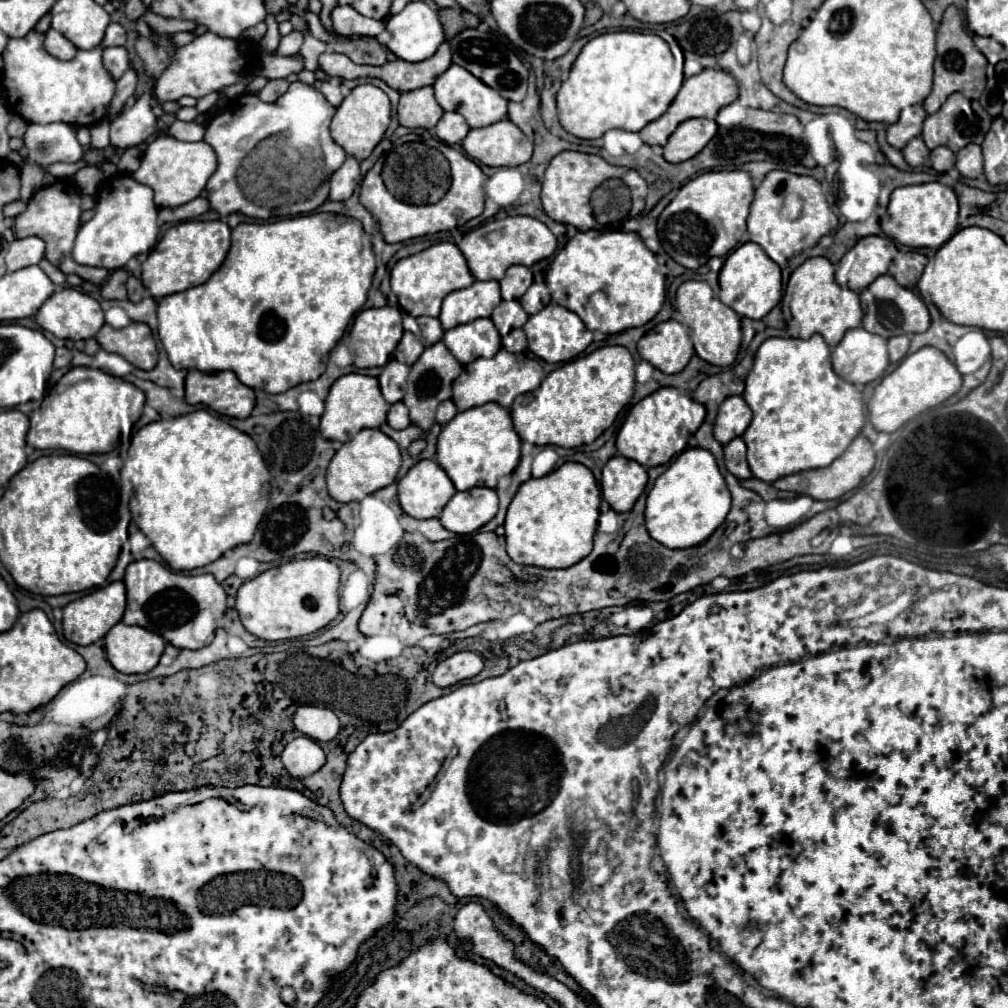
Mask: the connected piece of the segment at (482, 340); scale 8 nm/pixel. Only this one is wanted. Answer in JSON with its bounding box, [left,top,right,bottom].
[443,318,501,366]

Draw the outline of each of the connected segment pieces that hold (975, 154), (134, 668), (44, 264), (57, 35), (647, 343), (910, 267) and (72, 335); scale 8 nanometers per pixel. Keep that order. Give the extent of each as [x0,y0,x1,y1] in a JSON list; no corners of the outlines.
[[955,144,983,178],[105,624,165,674],[39,260,65,286],[43,28,77,60],[637,320,695,374],[889,252,927,288],[37,288,105,340]]

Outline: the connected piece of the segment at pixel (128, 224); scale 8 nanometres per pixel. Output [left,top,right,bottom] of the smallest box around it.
[73,176,159,270]

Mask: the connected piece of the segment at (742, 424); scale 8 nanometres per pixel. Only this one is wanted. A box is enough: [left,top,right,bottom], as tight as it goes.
[715,396,751,446]

